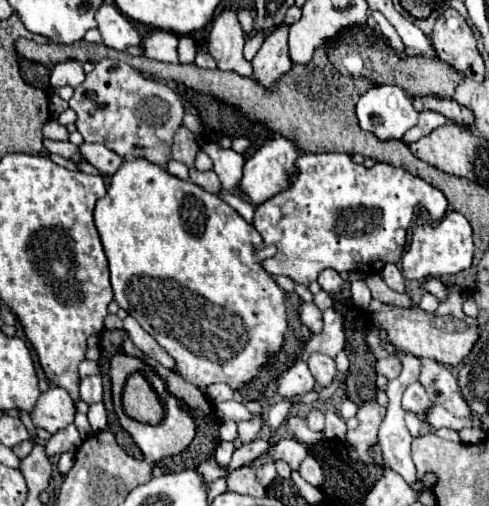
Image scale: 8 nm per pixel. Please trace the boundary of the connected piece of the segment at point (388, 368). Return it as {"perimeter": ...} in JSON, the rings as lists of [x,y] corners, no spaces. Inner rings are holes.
{"perimeter":[[[386,357],[376,363],[376,373],[386,379],[396,379],[400,375],[400,361],[396,357]]]}

